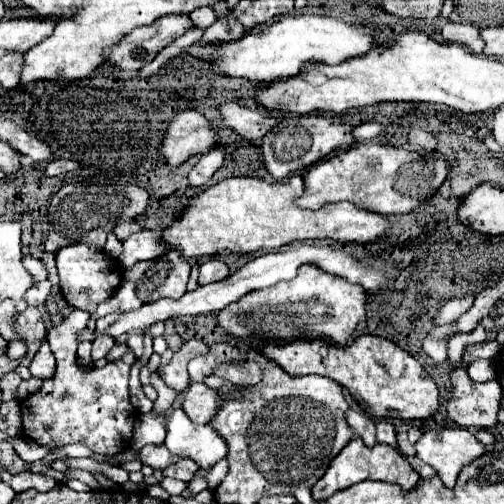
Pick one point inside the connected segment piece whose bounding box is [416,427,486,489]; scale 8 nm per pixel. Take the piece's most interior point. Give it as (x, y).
(447, 450)

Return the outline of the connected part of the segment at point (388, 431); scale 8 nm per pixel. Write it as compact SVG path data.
M378 419L378 421L376 421L376 441L378 441L378 443L392 445L392 447L398 447L398 445L396 445L394 425L388 423L388 421L384 421L384 419Z

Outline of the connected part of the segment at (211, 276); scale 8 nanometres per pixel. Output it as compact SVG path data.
M210 259L206 263L200 265L200 277L198 277L198 283L200 285L208 285L208 283L214 283L214 281L222 281L230 275L228 271L228 265L220 259Z

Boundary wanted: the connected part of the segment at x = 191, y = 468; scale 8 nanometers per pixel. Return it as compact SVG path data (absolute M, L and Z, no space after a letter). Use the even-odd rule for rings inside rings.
M180 459L178 463L170 465L164 469L164 477L174 477L174 479L182 479L184 483L188 483L194 475L194 471L198 471L198 465L190 459Z

